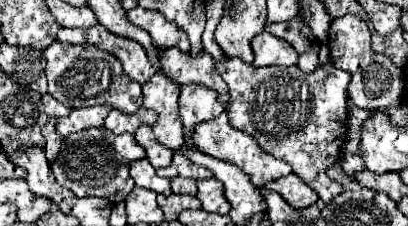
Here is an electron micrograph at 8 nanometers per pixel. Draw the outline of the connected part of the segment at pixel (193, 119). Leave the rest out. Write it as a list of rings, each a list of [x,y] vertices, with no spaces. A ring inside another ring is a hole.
[[[195,83],[181,85],[179,115],[183,119],[185,137],[189,137],[189,139],[185,139],[185,145],[191,147],[191,127],[195,127],[195,123],[213,119],[223,111],[225,111],[225,107],[219,101],[219,93],[217,91],[213,91],[209,87],[195,85]]]

